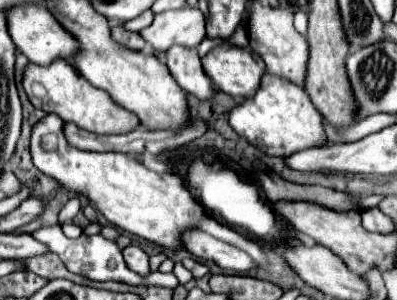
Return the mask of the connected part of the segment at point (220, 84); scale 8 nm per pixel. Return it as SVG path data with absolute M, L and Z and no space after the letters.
M220 44L202 58L206 74L214 86L232 98L248 98L264 74L264 60L252 54L250 48Z

